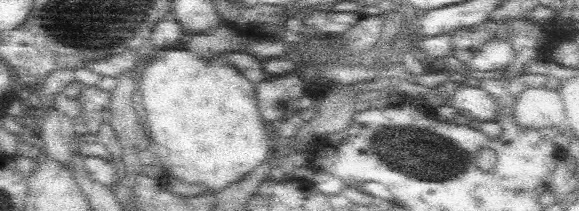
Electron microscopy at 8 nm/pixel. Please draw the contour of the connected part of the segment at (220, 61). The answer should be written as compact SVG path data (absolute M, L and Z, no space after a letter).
M183 42L176 47L154 51L154 56L146 62L142 75L137 78L138 88L143 94L148 139L152 142L153 154L160 158L161 166L169 172L169 178L175 176L188 184L198 182L210 192L220 192L232 182L242 180L264 160L273 158L273 129L261 118L256 100L257 85L222 54L204 58L190 52Z

